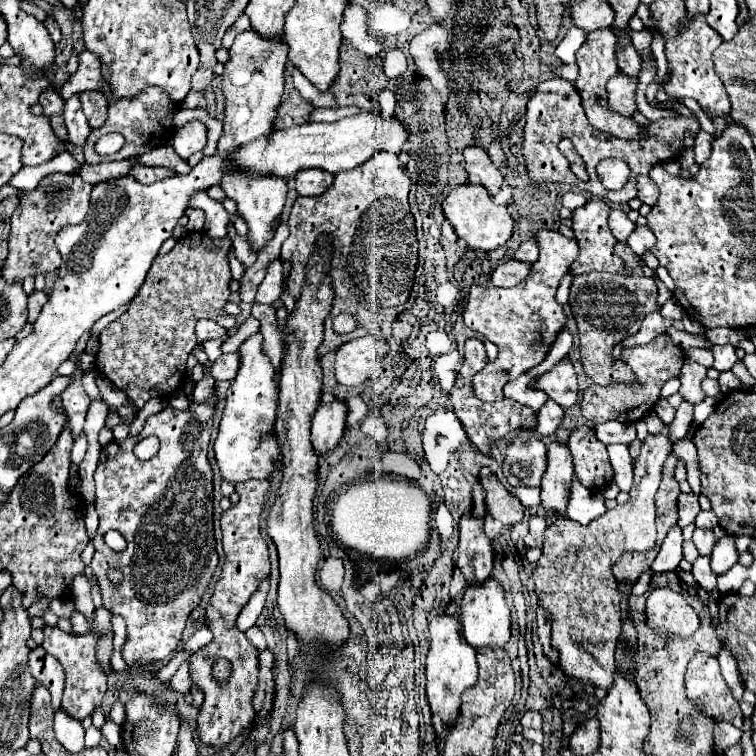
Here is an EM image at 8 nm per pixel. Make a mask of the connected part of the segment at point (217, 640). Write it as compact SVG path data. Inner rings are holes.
M246 480L246 482L236 484L236 494L240 496L240 502L232 506L230 510L226 510L220 518L222 548L226 554L224 568L222 568L220 580L216 582L214 594L210 602L206 604L206 628L212 630L214 638L210 644L200 648L188 660L190 678L206 694L200 714L196 718L198 740L218 752L224 750L256 718L252 698L258 690L258 668L260 668L258 648L252 646L246 634L236 628L236 618L240 610L246 606L246 602L250 600L250 596L256 592L258 584L270 574L268 546L260 534L260 514L268 500L268 490L270 490L268 480ZM218 658L226 658L232 662L232 678L228 684L218 684L212 678L212 664Z

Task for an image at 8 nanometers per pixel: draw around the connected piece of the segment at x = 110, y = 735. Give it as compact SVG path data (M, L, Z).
M108 720L101 730L102 736L114 747L122 744L121 726Z

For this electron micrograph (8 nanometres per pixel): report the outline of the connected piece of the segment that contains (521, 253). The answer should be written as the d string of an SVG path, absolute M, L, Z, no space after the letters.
M528 240L522 242L520 248L514 254L516 260L524 260L524 262L536 262L538 260L538 242L536 240Z

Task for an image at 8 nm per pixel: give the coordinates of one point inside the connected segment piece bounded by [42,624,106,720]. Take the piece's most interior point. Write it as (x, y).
(85, 681)

